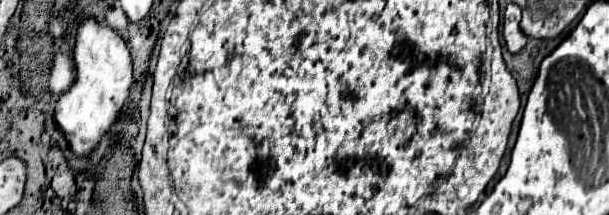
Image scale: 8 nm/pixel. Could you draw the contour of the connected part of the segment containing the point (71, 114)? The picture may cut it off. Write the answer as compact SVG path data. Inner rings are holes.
M88 18L80 24L74 48L76 62L76 82L68 92L56 102L54 118L62 128L70 148L76 156L90 156L98 144L106 138L108 130L118 122L120 110L132 108L130 88L134 82L132 76L132 58L126 42L108 26L102 26L94 18Z

